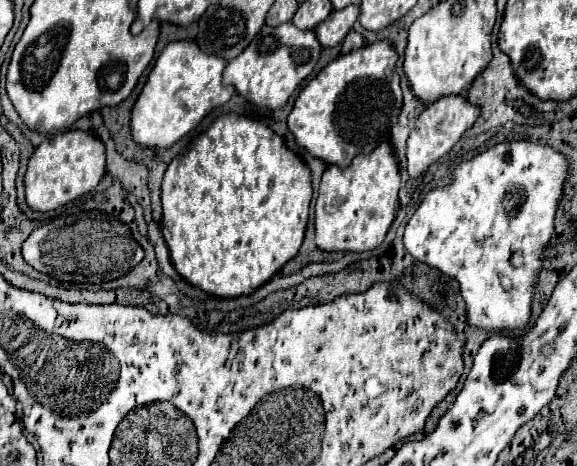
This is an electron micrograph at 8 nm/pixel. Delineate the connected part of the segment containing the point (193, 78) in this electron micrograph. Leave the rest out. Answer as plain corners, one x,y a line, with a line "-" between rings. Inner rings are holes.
170,42
158,56
152,72
148,74
148,82
132,108
132,138
142,148
170,148
176,144
182,136
196,128
210,110
232,98
234,88
222,86
224,66
224,60
218,56
208,56
198,48
196,42

